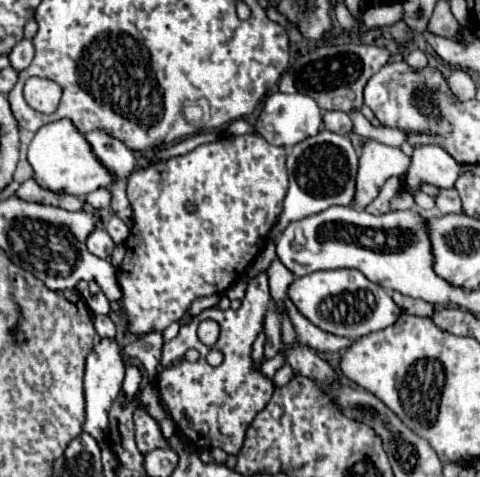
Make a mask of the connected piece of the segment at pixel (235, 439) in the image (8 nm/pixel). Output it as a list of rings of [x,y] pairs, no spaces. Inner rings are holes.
[[[261,272],[249,282],[239,310],[221,312],[219,308],[209,308],[195,316],[189,324],[181,326],[179,334],[173,340],[165,342],[163,356],[169,356],[169,364],[163,364],[165,370],[159,374],[159,398],[167,414],[177,424],[179,434],[187,436],[187,442],[193,448],[223,448],[227,454],[237,454],[243,446],[247,428],[271,400],[271,394],[275,390],[271,380],[261,376],[259,370],[253,370],[251,362],[251,344],[263,330],[263,316],[269,308],[269,302],[271,296],[267,272]],[[209,318],[221,326],[221,334],[215,346],[205,346],[197,338],[199,322]],[[189,348],[195,348],[199,352],[197,362],[185,360],[185,352]],[[211,348],[221,350],[225,356],[223,364],[217,368],[209,366],[205,360]]]

